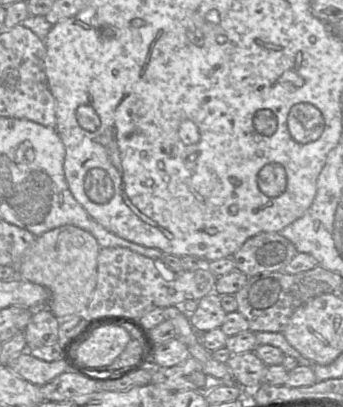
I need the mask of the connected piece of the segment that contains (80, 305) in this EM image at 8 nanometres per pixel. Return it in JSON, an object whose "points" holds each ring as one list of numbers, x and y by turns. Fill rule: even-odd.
{"points":[[64,225,36,237,17,267,17,277,47,288,50,299,46,307,58,318,84,315,97,283,100,245,88,231,73,225]]}

